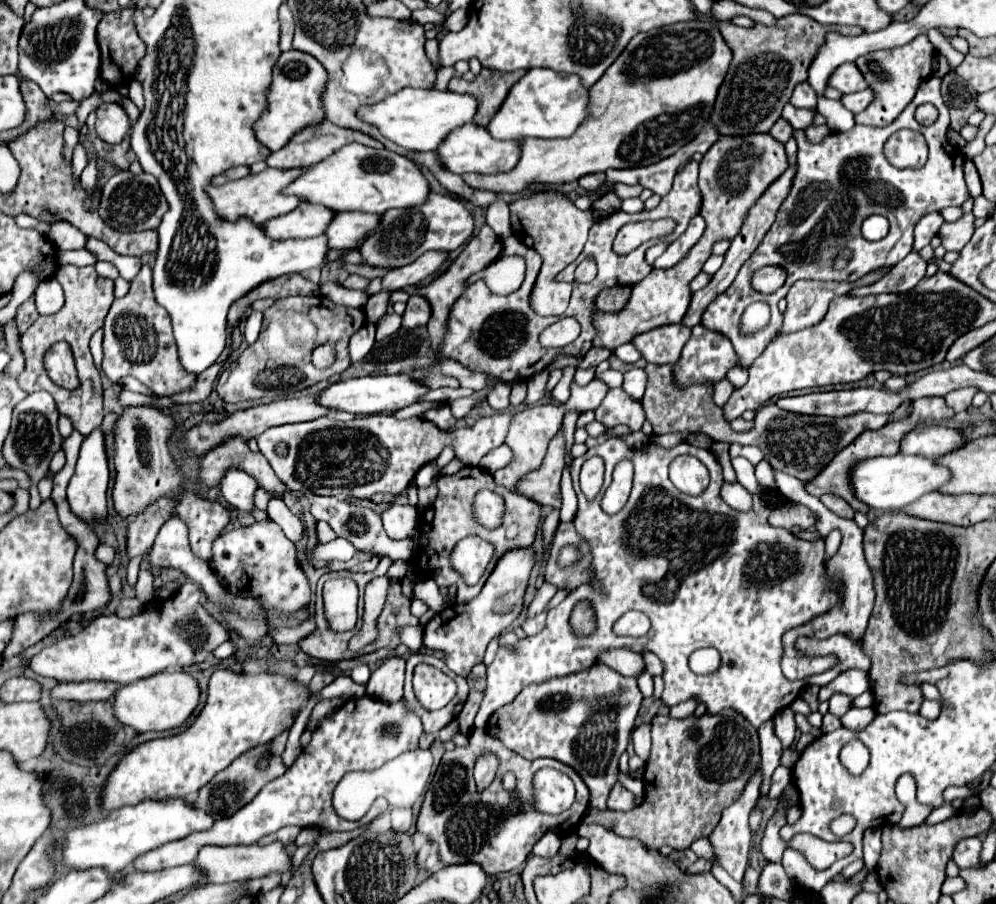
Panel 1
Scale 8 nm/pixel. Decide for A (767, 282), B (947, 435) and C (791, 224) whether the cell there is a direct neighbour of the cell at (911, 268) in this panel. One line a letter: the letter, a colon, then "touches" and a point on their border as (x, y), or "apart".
A: apart
B: apart
C: touches (903, 258)

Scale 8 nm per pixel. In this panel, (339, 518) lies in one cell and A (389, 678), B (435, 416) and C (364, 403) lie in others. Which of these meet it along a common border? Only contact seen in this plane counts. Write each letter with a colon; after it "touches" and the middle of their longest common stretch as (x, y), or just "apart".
A: apart
B: apart
C: apart

